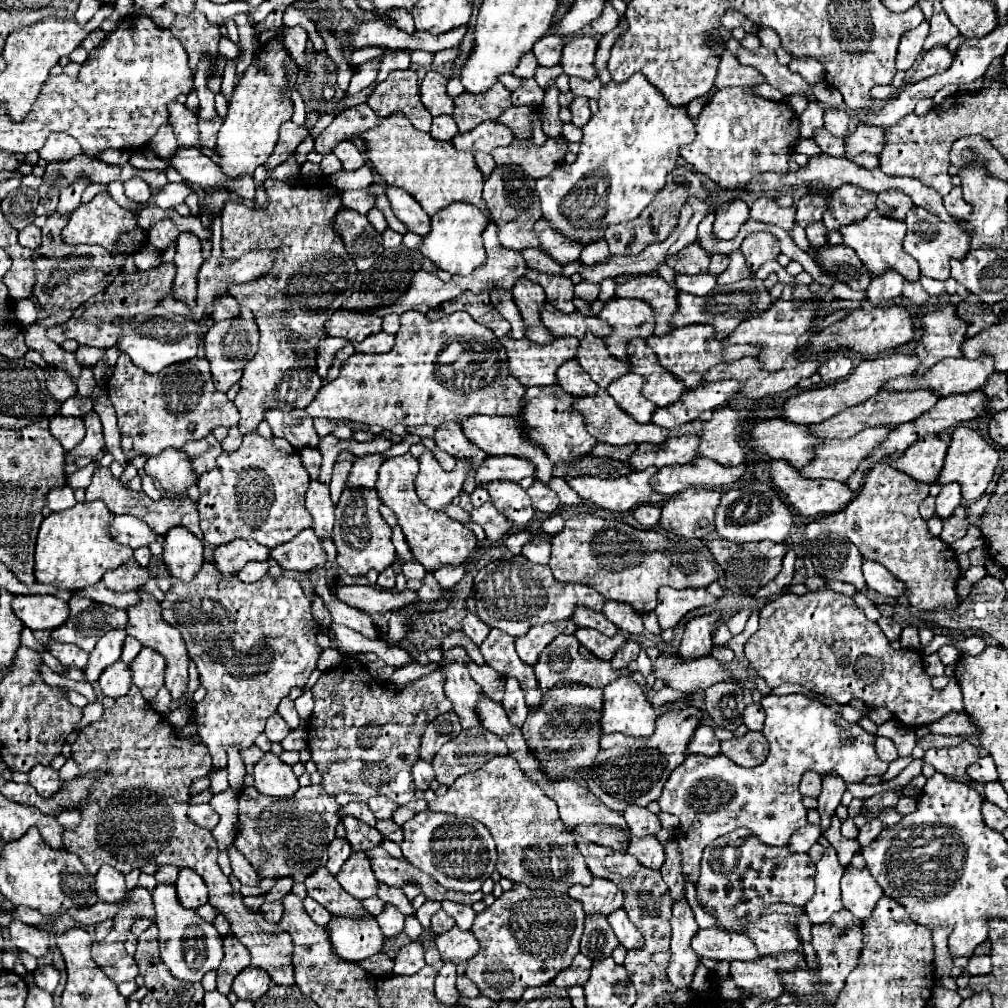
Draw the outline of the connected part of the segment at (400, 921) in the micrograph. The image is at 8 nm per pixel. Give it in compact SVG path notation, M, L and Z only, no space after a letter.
M388 903L384 905L384 909L376 917L376 921L378 921L378 925L380 925L380 929L382 929L382 933L386 937L398 935L402 931L402 927L404 927L404 915L394 905L388 905Z

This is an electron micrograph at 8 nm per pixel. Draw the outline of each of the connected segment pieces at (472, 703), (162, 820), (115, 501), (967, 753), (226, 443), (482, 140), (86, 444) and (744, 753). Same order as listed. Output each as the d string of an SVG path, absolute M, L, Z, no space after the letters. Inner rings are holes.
M440 647L442 663L438 667L440 673L444 673L446 683L444 691L446 697L454 703L454 713L460 717L460 723L464 729L478 727L476 717L476 703L480 699L480 685L470 677L468 673L468 653L464 647L452 647L444 649Z
M132 685L130 693L116 699L116 705L106 709L100 721L82 729L72 743L72 757L80 773L90 769L98 773L98 785L90 791L90 805L82 809L78 829L62 833L64 847L78 853L88 873L96 875L106 863L120 873L130 873L146 863L194 869L208 885L210 905L224 913L232 933L250 951L252 965L264 969L276 985L294 985L294 945L290 935L268 933L266 929L278 929L278 925L266 923L260 911L244 907L242 895L232 889L216 863L218 843L212 833L198 829L186 815L190 783L204 777L212 767L206 745L180 739L168 719L156 713L138 687ZM248 933L250 937L242 937Z
M98 467L92 475L92 483L86 487L86 501L104 501L108 505L108 509L116 515L132 515L136 519L142 519L144 523L148 523L156 533L166 535L168 529L176 527L176 525L184 525L186 529L190 529L192 533L196 533L202 539L202 531L198 527L198 511L196 511L196 501L188 499L188 497L162 497L160 501L152 501L146 493L136 493L132 489L126 489L120 485L118 479L112 477L108 467Z
M964 739L956 747L932 747L924 753L924 763L930 763L938 773L960 779L966 773L966 767L978 761L978 749Z
M230 427L230 433L228 437L222 441L222 449L224 451L232 451L232 449L238 449L242 443L242 433L236 429L236 427Z
M486 121L480 123L476 129L468 131L468 133L458 133L452 143L460 149L460 151L484 151L490 153L496 147L502 145L510 145L514 141L514 133L510 127L498 123L498 121Z
M88 413L84 417L84 425L86 425L86 437L82 439L82 443L72 449L70 453L74 457L80 457L80 455L88 455L92 459L98 459L100 453L104 451L104 437L102 437L102 423L98 419L96 413Z
M748 731L742 737L722 741L720 751L742 767L754 767L766 759L768 741L760 731Z

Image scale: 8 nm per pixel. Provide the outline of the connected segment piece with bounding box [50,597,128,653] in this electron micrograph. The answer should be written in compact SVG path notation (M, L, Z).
M72 597L68 601L70 617L60 627L52 629L50 637L58 643L74 643L84 651L92 651L102 635L110 629L124 629L126 611L96 603L86 597Z

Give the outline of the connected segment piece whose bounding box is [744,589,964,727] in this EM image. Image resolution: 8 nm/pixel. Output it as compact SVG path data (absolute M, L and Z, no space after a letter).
M830 589L810 591L806 595L784 593L778 599L766 603L760 611L760 627L748 639L744 657L752 669L766 681L768 687L778 687L782 683L802 685L826 701L848 703L852 699L864 701L868 707L886 707L898 721L908 727L928 725L948 715L950 711L964 711L962 693L955 677L949 680L947 691L936 691L930 685L930 677L924 671L924 659L920 651L914 649L894 649L878 623L872 623L860 607L854 605L852 597L840 595Z

